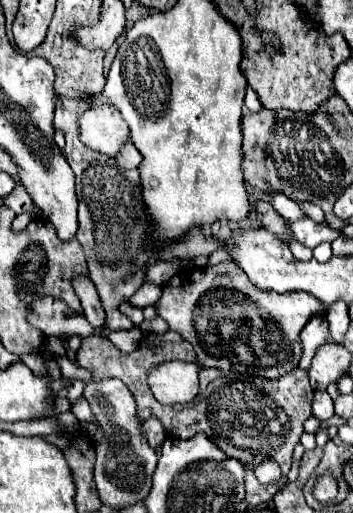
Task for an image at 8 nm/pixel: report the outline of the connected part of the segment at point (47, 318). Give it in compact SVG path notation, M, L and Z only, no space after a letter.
M43 296L41 300L33 302L33 308L29 308L29 322L45 336L87 338L95 332L89 328L89 322L83 314L73 312L63 300L57 300L53 296Z

